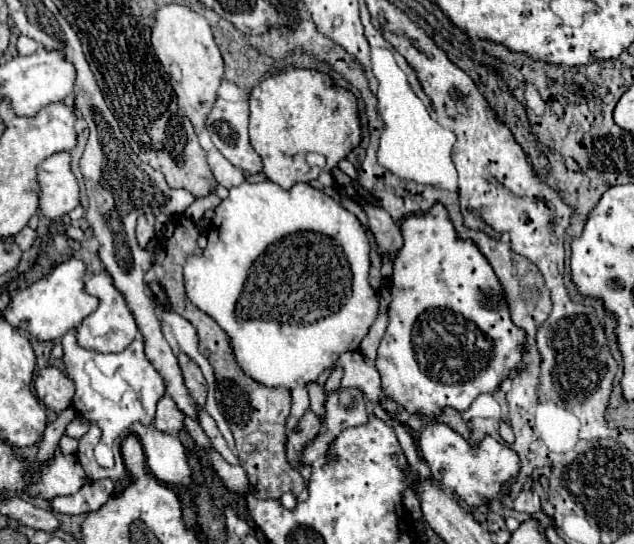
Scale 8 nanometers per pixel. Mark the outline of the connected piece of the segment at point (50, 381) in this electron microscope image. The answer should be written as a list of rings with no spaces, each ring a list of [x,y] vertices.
[[[47,366],[43,370],[37,370],[37,374],[35,374],[35,392],[37,392],[37,398],[47,408],[61,412],[71,406],[71,400],[75,394],[75,384],[59,368]]]

